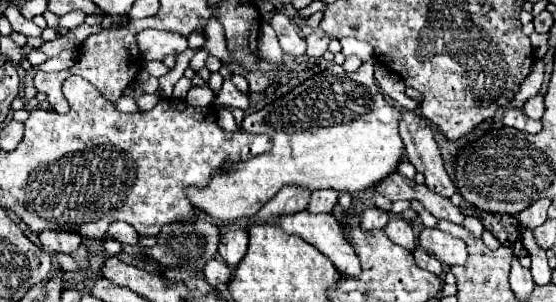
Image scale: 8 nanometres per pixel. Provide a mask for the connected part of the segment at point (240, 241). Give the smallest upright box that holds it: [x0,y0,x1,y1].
[219,229,247,267]

